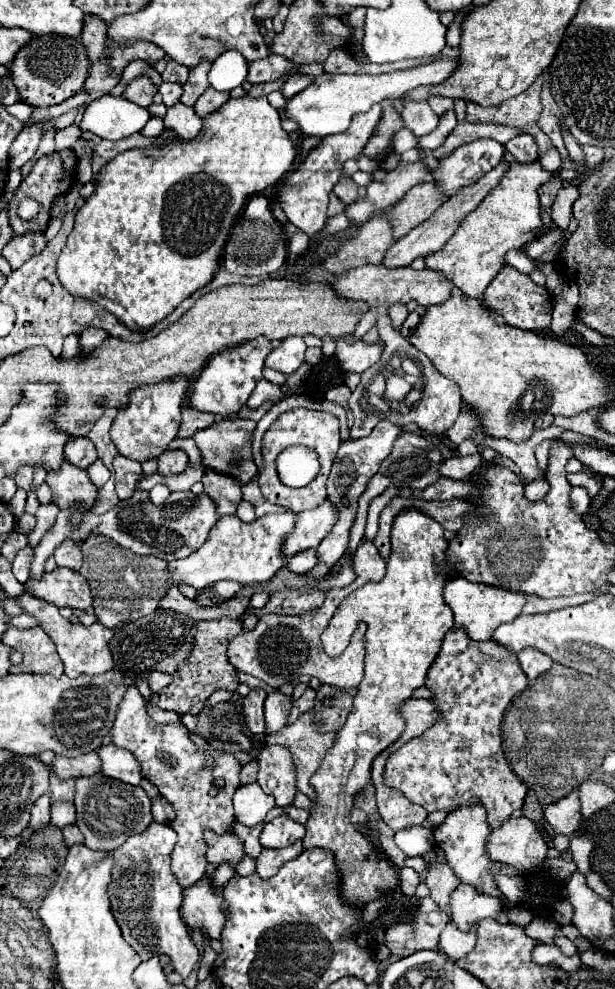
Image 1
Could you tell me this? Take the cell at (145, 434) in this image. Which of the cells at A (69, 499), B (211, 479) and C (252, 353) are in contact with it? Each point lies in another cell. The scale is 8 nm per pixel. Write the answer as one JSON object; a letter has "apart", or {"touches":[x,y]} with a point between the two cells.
{"A":"apart","B":"apart","C":{"touches":[186,392]}}

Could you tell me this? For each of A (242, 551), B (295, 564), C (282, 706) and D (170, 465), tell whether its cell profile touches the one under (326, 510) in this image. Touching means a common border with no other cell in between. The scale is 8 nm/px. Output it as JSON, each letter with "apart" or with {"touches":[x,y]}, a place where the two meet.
{"A":{"touches":[286,536]},"B":{"touches":[300,551]},"C":"apart","D":"apart"}

